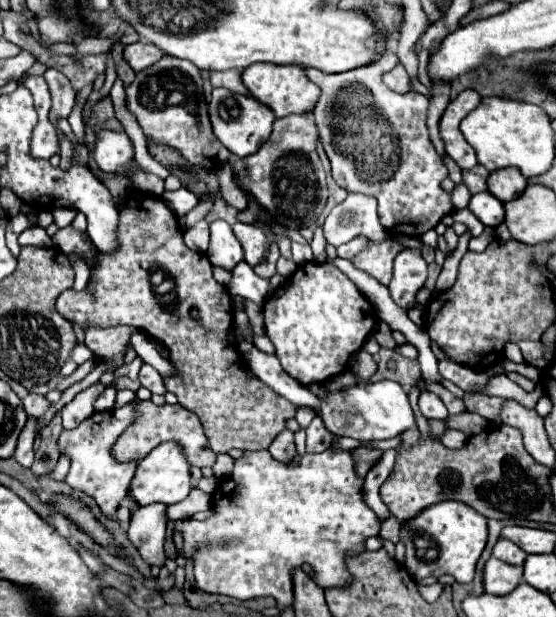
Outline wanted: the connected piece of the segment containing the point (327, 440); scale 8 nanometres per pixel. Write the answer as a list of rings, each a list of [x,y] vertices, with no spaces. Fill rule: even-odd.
[[[319,416],[313,418],[313,422],[309,424],[309,428],[305,432],[307,432],[307,452],[323,452],[333,442],[333,436],[323,426],[323,420]]]

